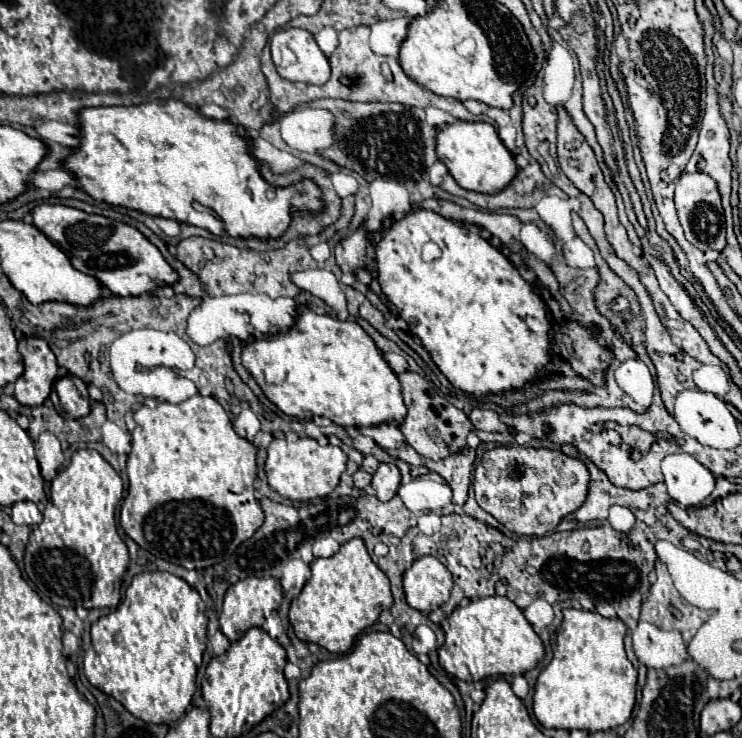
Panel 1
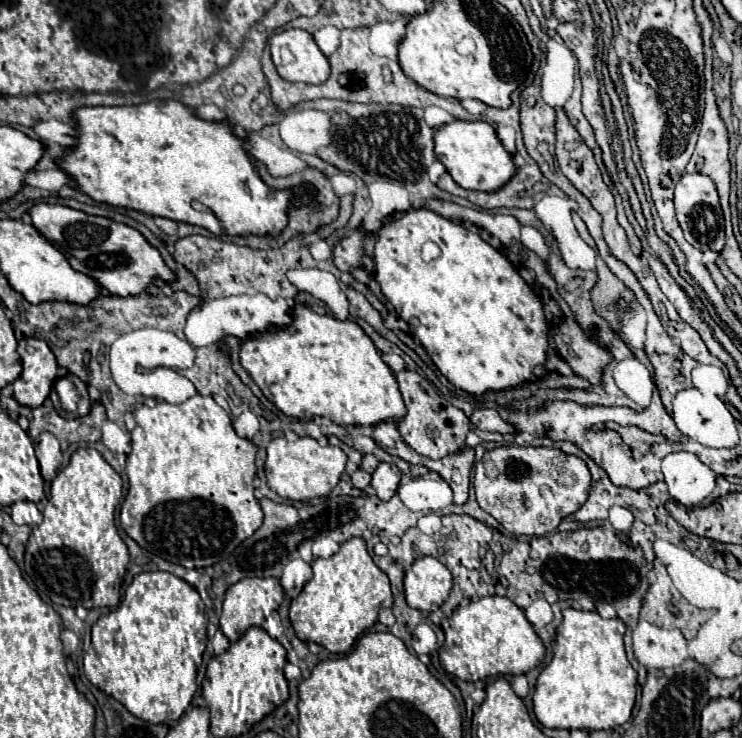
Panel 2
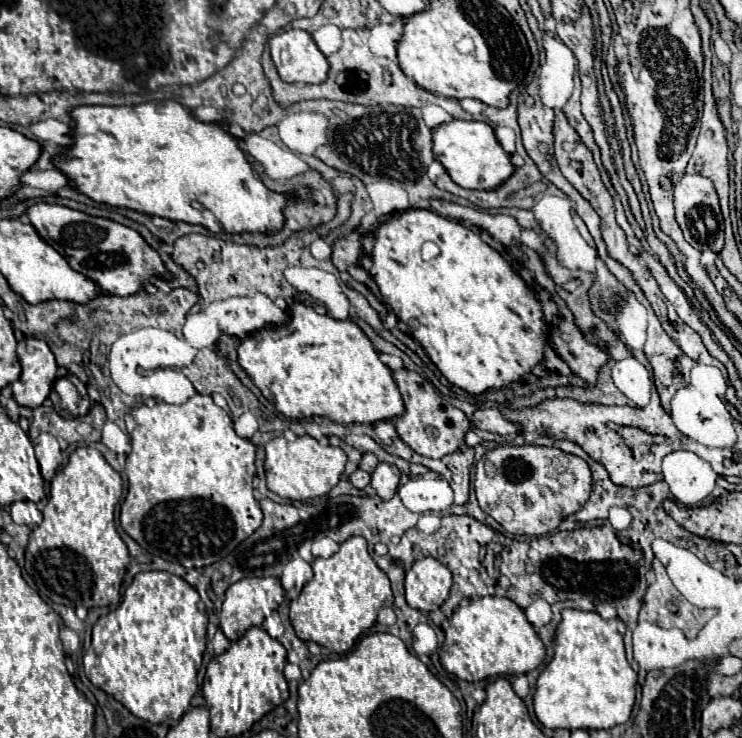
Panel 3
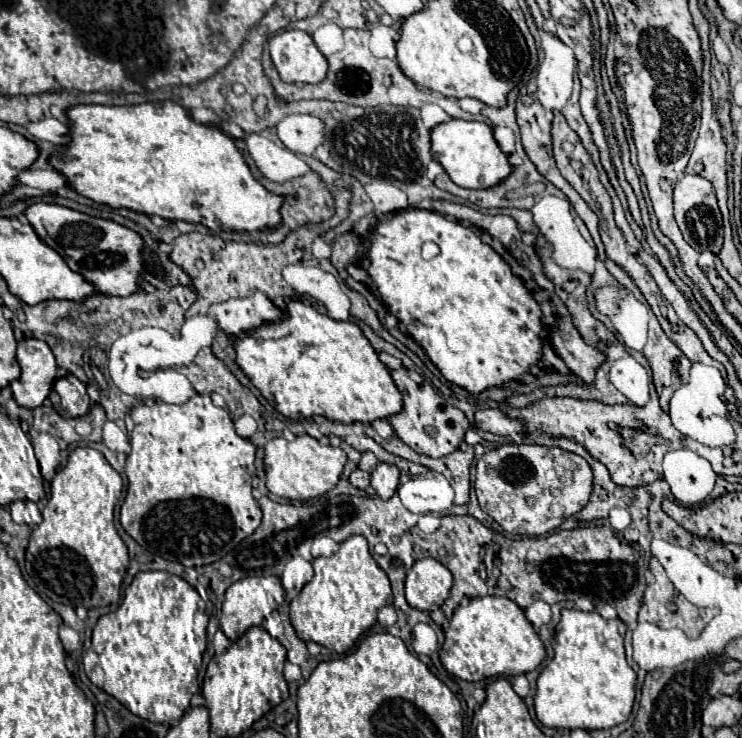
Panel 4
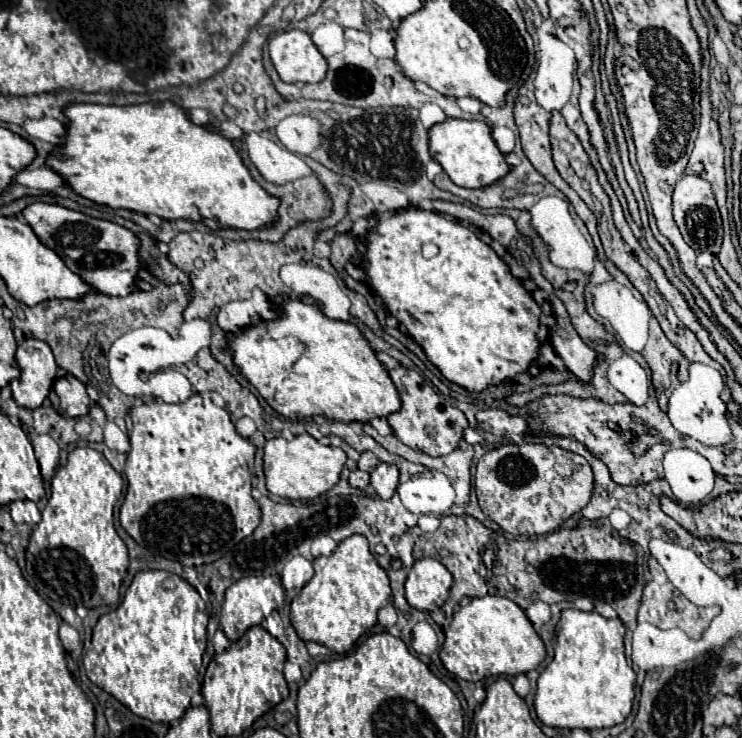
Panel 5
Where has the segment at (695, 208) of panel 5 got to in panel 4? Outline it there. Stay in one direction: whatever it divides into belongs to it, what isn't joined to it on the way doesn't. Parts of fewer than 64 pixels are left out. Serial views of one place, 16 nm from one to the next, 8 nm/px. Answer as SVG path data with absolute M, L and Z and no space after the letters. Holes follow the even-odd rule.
M686 174L682 180L676 182L674 186L674 220L684 236L684 240L700 250L710 250L714 254L720 252L722 248L722 236L724 236L724 228L722 228L722 216L716 204L716 196L712 190L712 184L696 174Z

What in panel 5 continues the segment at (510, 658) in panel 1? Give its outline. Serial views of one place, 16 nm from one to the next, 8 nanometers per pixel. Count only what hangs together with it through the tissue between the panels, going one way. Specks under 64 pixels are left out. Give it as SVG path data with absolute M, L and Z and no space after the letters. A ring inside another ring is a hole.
M504 596L472 598L466 606L458 606L444 634L446 642L440 650L442 664L448 672L470 682L478 682L488 676L524 674L534 670L546 658L544 642L526 618L526 612Z

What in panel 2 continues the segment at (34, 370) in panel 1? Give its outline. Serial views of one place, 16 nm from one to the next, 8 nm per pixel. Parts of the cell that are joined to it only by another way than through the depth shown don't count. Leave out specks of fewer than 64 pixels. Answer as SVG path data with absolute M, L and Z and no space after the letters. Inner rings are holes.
M40 338L20 340L18 354L22 362L22 376L14 382L14 398L22 406L36 408L48 398L56 380L58 364L48 344Z

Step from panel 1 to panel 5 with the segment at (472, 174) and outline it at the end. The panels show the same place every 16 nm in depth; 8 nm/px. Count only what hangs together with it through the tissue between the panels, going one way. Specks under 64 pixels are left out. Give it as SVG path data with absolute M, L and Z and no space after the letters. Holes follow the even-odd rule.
M448 118L440 124L434 124L428 130L428 150L430 156L448 174L448 178L462 188L484 188L484 184L500 180L500 176L504 176L504 172L508 172L510 168L504 160L504 154L496 148L492 140L490 126L480 120Z

